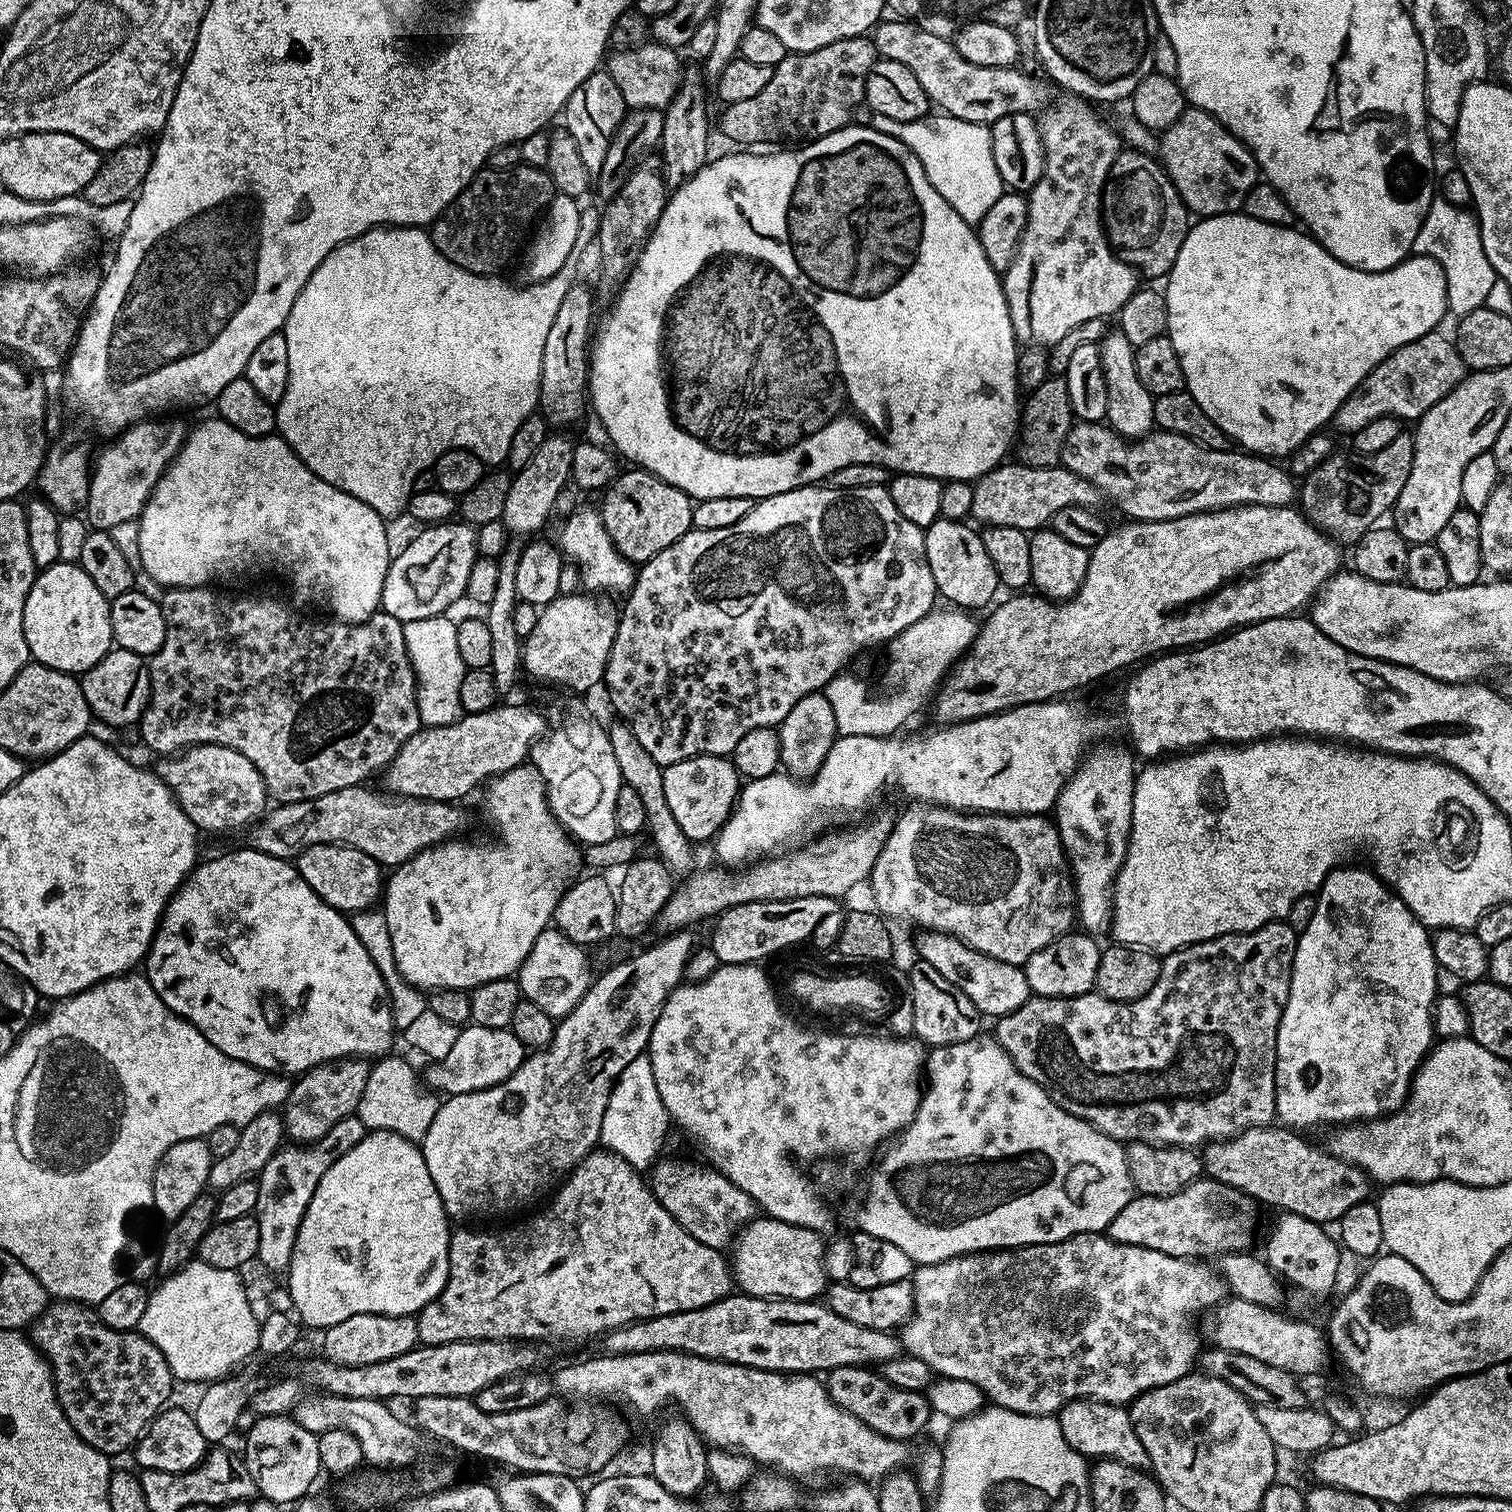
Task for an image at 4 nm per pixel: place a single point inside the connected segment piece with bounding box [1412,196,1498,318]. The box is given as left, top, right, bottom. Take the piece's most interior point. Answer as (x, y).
(1451, 234)

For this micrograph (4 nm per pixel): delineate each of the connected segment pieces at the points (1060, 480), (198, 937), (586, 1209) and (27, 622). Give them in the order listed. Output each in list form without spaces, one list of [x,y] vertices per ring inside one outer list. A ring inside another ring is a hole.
[[[1019,462],[999,464],[994,470],[990,470],[975,481],[972,489],[974,504],[971,519],[977,525],[989,528],[1014,526],[1029,534],[1043,529],[1051,521],[1052,516],[1058,514],[1058,510],[1066,510],[1066,506],[1095,509],[1096,503],[1102,500],[1099,488],[1086,482],[1086,478],[1078,478],[1069,468],[1039,468]]]
[[[243,846],[237,852],[228,852],[225,856],[216,856],[213,860],[197,863],[192,872],[185,878],[180,889],[172,895],[164,907],[160,925],[156,928],[156,936],[148,947],[146,957],[146,975],[150,986],[158,990],[158,998],[166,1002],[174,1014],[189,1020],[198,1031],[222,1054],[230,1054],[230,1058],[238,1058],[238,1062],[246,1062],[264,1072],[274,1072],[289,1078],[299,1077],[331,1060],[349,1058],[380,1058],[383,1052],[392,1048],[392,1011],[394,1005],[388,995],[388,987],[370,954],[366,954],[366,946],[358,942],[358,934],[354,934],[352,921],[345,913],[339,912],[334,906],[327,904],[302,878],[295,863],[274,858],[270,854],[260,852],[257,848]]]
[[[593,1150],[580,1159],[580,1163],[568,1173],[563,1183],[555,1189],[554,1195],[547,1201],[549,1204],[537,1216],[530,1217],[525,1224],[520,1224],[517,1228],[504,1228],[501,1232],[475,1232],[472,1228],[464,1228],[468,1226],[457,1227],[460,1229],[457,1232],[455,1229],[448,1238],[446,1286],[438,1294],[438,1298],[430,1301],[416,1316],[420,1344],[445,1344],[463,1340],[526,1340],[529,1342],[561,1340],[564,1344],[572,1344],[575,1340],[592,1340],[595,1336],[603,1337],[616,1328],[634,1324],[638,1320],[648,1320],[652,1316],[710,1306],[729,1296],[733,1291],[734,1281],[725,1253],[719,1248],[711,1248],[698,1242],[698,1238],[682,1230],[682,1226],[678,1226],[675,1218],[660,1205],[658,1198],[652,1193],[649,1181],[645,1177],[643,1180],[640,1176],[643,1175],[616,1152]]]
[[[57,562],[48,568],[42,568],[37,571],[34,586],[30,586],[30,594],[26,594],[26,610],[24,611],[24,633],[26,634],[26,642],[31,659],[38,664],[45,664],[59,672],[69,674],[83,674],[89,672],[98,662],[102,662],[102,658],[107,652],[112,651],[114,641],[112,638],[112,627],[110,626],[110,610],[112,605],[107,596],[102,594],[102,590],[98,590],[98,586],[94,586],[94,581],[90,578],[90,574],[86,574],[86,570],[80,568],[79,563],[64,564],[65,562]]]

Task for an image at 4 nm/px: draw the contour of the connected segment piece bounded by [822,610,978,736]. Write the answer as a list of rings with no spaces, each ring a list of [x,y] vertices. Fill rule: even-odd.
[[[933,610],[925,614],[914,626],[902,630],[893,640],[888,641],[888,665],[881,676],[873,680],[863,680],[860,676],[841,674],[823,688],[826,702],[834,709],[834,722],[836,731],[840,736],[890,736],[901,731],[900,728],[915,712],[920,712],[924,707],[929,707],[930,701],[935,697],[939,687],[944,682],[944,677],[952,671],[957,660],[971,648],[976,640],[978,631],[977,621],[972,621],[967,611],[948,610],[940,612]]]

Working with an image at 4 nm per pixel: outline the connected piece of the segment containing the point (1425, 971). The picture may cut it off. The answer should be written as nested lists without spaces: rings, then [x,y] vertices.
[[[1341,866],[1332,869],[1324,880],[1324,885],[1316,896],[1314,918],[1310,918],[1310,926],[1299,933],[1296,941],[1296,953],[1292,963],[1292,977],[1290,978],[1290,994],[1286,1006],[1282,1010],[1282,1022],[1278,1026],[1276,1039],[1276,1120],[1281,1125],[1293,1130],[1305,1130],[1315,1124],[1340,1126],[1345,1122],[1359,1122],[1361,1120],[1376,1120],[1380,1116],[1387,1116],[1396,1112],[1408,1098],[1408,1090],[1412,1086],[1412,1078],[1416,1075],[1425,1056],[1434,1044],[1432,1031],[1432,1006],[1436,1002],[1436,972],[1438,965],[1432,949],[1432,938],[1429,929],[1424,927],[1415,914],[1402,902],[1371,867],[1348,868]]]

